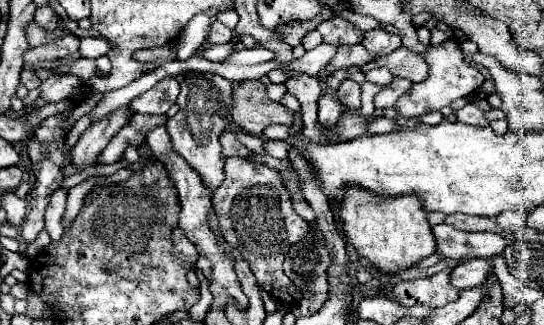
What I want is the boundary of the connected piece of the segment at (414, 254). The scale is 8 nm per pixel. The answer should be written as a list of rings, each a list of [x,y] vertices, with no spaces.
[[[345,189],[341,201],[341,221],[343,233],[349,243],[357,249],[361,257],[367,257],[371,263],[379,267],[381,273],[395,273],[399,269],[407,269],[413,263],[435,253],[435,237],[427,219],[427,211],[423,209],[423,201],[419,197],[387,197],[387,201],[379,201],[379,197],[367,193],[367,189]]]

